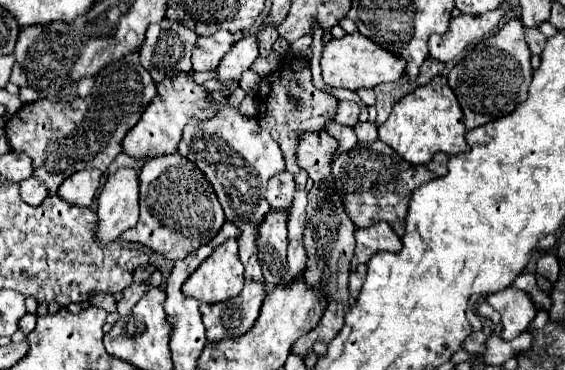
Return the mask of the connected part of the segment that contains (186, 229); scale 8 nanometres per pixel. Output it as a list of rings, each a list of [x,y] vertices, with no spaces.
[[[168,154],[168,156],[160,156],[150,160],[142,170],[140,170],[140,220],[138,224],[124,232],[120,238],[124,242],[136,242],[142,244],[158,254],[162,254],[168,260],[182,260],[186,258],[190,252],[198,250],[202,244],[208,244],[218,230],[224,224],[224,212],[222,206],[212,190],[212,186],[206,182],[204,174],[186,158],[182,158],[180,154]]]

